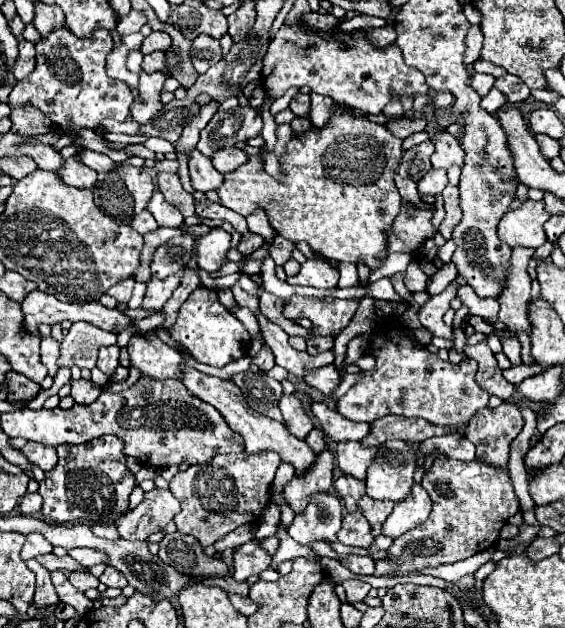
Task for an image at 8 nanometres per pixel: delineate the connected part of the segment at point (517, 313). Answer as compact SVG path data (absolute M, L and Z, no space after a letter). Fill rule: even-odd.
M512 248L512 258L508 266L508 276L504 288L496 296L500 302L500 320L506 322L508 330L530 330L528 302L530 302L530 276L526 266L534 256L532 248Z

